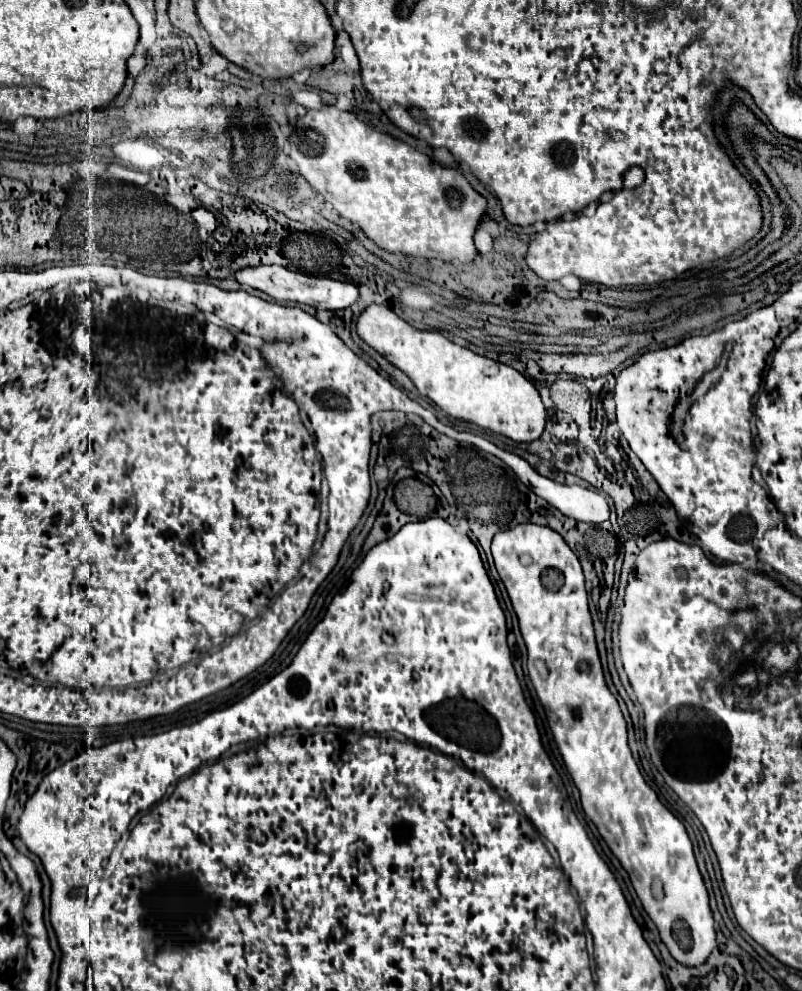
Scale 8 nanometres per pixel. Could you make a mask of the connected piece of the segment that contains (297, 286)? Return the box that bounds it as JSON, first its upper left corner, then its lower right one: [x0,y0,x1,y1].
[235,265,359,309]

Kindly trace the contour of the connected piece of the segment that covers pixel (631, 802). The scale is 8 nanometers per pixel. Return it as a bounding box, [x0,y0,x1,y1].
[491,523,717,967]

